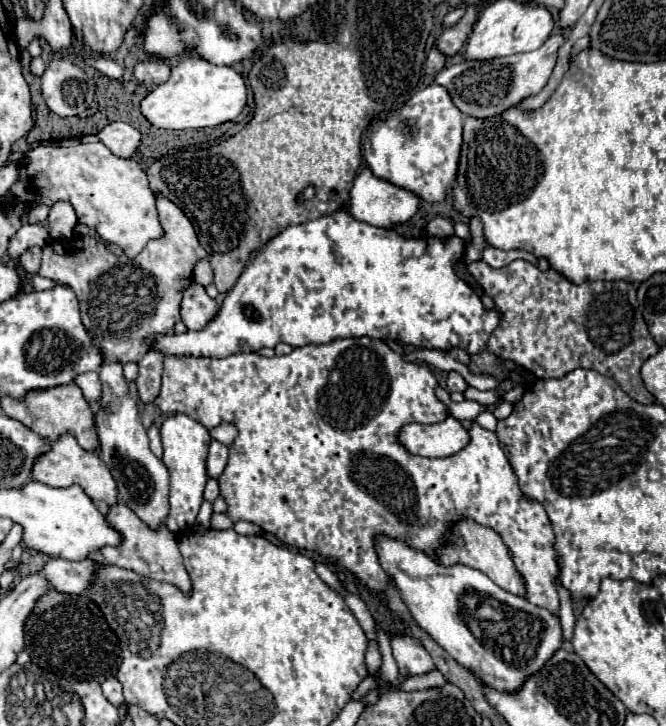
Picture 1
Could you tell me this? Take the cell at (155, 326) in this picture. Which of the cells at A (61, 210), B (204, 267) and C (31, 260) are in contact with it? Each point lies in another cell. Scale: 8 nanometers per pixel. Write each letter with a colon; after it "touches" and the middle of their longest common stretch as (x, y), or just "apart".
A: touches (63, 240)
B: touches (195, 266)
C: touches (40, 260)

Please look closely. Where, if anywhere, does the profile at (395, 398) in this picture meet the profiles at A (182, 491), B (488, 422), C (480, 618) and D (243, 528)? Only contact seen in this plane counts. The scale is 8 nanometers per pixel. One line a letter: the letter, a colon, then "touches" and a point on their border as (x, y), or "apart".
A: touches (188, 415)
B: touches (483, 426)
C: touches (401, 540)
D: touches (251, 522)

